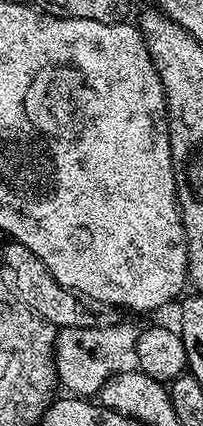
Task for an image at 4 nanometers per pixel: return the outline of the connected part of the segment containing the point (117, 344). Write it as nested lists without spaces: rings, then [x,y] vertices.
[[[116,324],[112,333],[106,328],[79,325],[74,328],[61,327],[53,342],[53,362],[59,385],[68,389],[71,395],[77,397],[91,397],[115,374],[133,373],[137,368],[137,350],[124,328]]]

